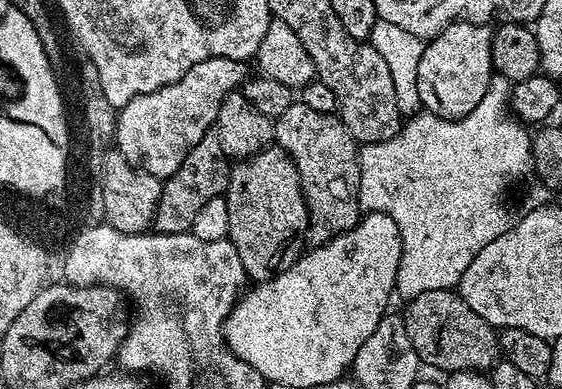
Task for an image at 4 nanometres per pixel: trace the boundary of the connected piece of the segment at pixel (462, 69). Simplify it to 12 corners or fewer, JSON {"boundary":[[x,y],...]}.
{"boundary":[[458,20],[425,43],[423,111],[458,120],[494,73],[488,24]]}

